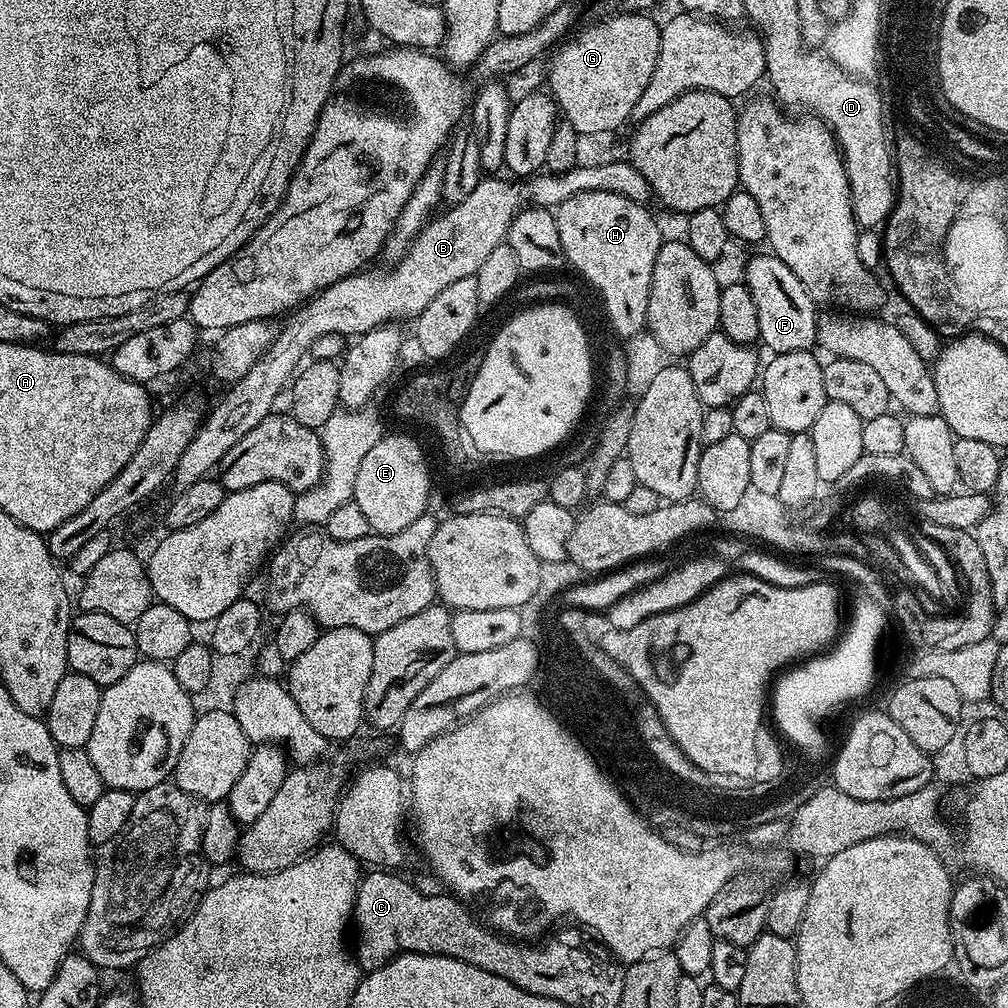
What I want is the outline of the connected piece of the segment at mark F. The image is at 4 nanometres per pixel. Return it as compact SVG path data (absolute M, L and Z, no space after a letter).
M771 254L752 256L744 268L742 282L750 290L754 306L758 306L759 343L765 344L769 353L806 352L817 343L818 306L810 298L806 286L798 282L798 274L794 274L786 262Z

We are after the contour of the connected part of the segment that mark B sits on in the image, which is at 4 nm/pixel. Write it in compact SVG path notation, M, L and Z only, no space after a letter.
M627 159L608 160L605 164L583 164L565 172L544 170L535 176L520 178L515 182L511 179L508 181L496 180L500 178L482 178L465 200L451 205L447 209L449 212L441 211L439 215L424 225L424 229L417 234L408 247L407 254L402 259L395 261L389 267L392 269L385 276L379 276L376 272L368 272L372 270L361 270L354 276L347 276L334 282L329 288L322 289L311 300L301 304L283 321L285 324L278 328L273 335L272 345L262 354L262 358L258 358L258 362L254 362L254 366L250 366L250 370L246 370L246 374L242 374L242 378L231 385L225 391L228 393L205 415L196 436L190 438L190 446L186 446L186 452L182 454L182 458L178 458L178 466L174 473L175 487L181 489L186 486L194 486L194 482L205 479L211 473L208 472L211 468L212 471L219 469L220 460L226 454L226 450L230 450L230 446L234 446L234 442L246 438L246 434L250 434L250 430L254 430L254 426L258 426L258 422L273 415L275 408L272 407L275 406L280 391L283 388L285 391L289 387L294 373L308 356L310 346L314 346L314 341L322 338L322 334L342 334L345 338L358 337L363 332L382 328L393 322L400 322L396 320L404 320L407 316L409 318L420 316L422 310L426 310L426 306L430 306L430 302L434 302L434 298L438 298L438 294L442 294L442 290L446 290L446 286L450 286L450 282L458 282L458 278L475 276L476 271L482 266L482 262L486 262L486 257L494 251L494 246L505 243L510 222L514 222L516 215L523 212L525 208L531 206L555 210L562 202L566 202L566 198L574 198L574 194L583 192L622 194L622 198L630 198L630 202L638 202L643 205L649 203L648 183Z

